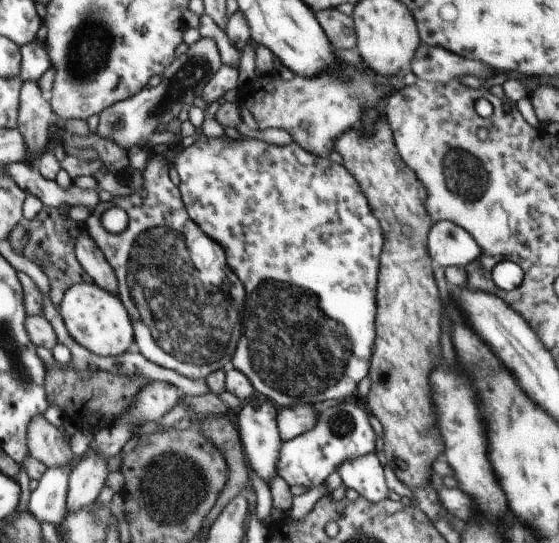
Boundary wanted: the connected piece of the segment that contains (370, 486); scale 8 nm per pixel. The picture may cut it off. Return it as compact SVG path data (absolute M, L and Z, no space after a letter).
M375 453L345 461L338 468L343 484L352 488L361 498L370 503L378 503L388 498L383 467Z

